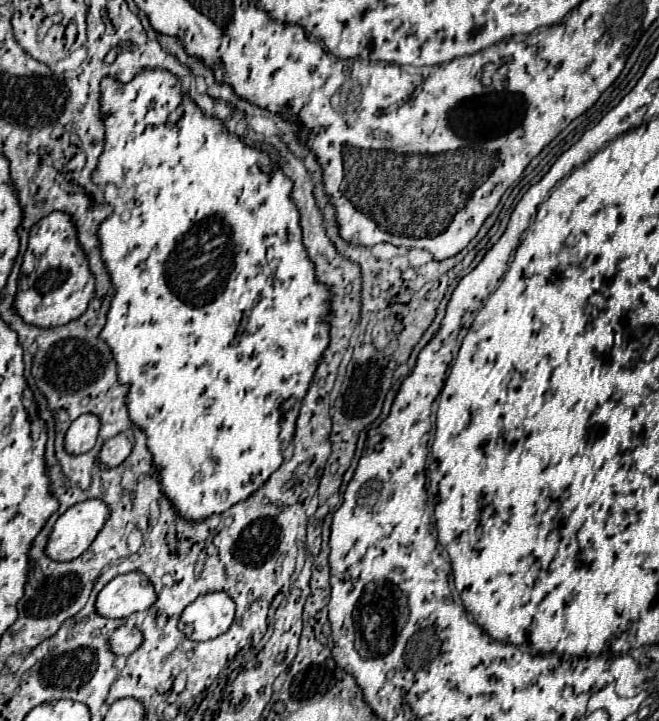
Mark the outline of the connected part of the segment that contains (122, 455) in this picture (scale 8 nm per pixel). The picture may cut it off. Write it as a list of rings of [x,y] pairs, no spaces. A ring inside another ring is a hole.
[[[119,433],[119,435],[111,437],[101,449],[101,455],[99,455],[101,465],[103,467],[117,467],[117,465],[121,465],[129,457],[131,447],[133,447],[133,443],[131,443],[131,439],[125,433]]]

